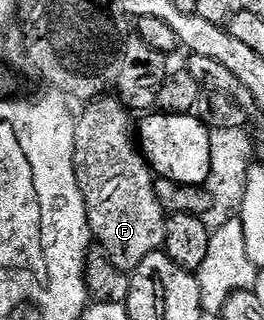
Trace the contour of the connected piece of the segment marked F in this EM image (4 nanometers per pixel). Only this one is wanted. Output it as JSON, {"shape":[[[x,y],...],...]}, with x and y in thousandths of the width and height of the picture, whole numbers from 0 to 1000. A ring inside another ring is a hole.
{"shape":[[[386,303],[345,319],[314,359],[292,363],[284,391],[284,528],[303,603],[326,631],[341,694],[341,731],[367,769],[398,778],[424,803],[439,841],[500,853],[583,784],[629,769],[629,691],[636,663],[606,641],[583,588],[587,544],[568,531],[553,494],[515,456],[515,384],[496,350],[432,303]]]}

